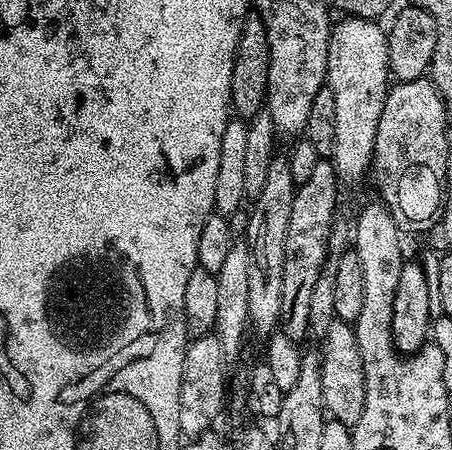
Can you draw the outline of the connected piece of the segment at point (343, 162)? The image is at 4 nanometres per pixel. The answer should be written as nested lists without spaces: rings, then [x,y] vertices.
[[[345,16],[334,23],[329,30],[329,45],[327,46],[327,87],[335,94],[335,146],[331,163],[337,183],[342,189],[353,188],[361,179],[366,179],[373,163],[375,150],[375,130],[379,130],[379,114],[383,114],[383,102],[391,87],[389,70],[389,38],[384,27],[380,28],[377,20],[364,20],[358,16]]]

